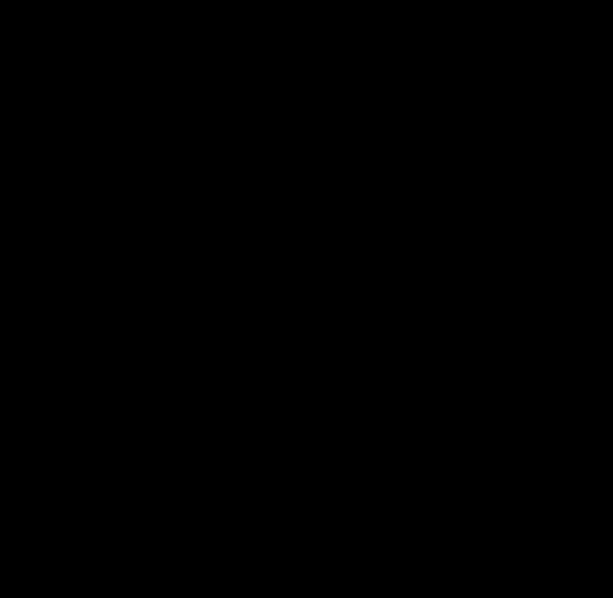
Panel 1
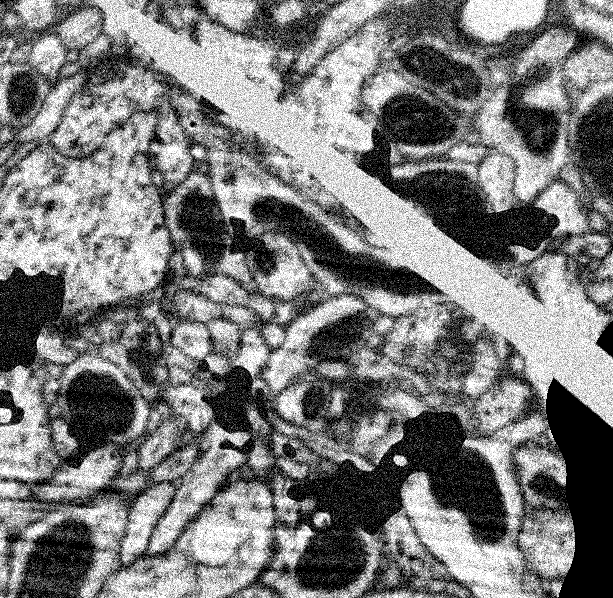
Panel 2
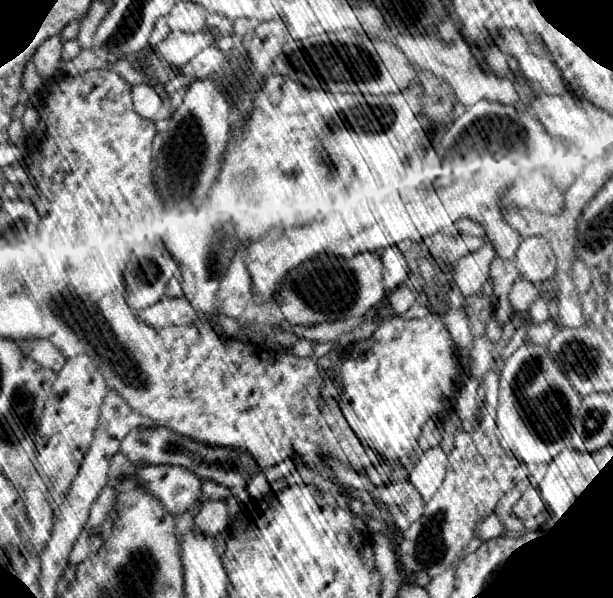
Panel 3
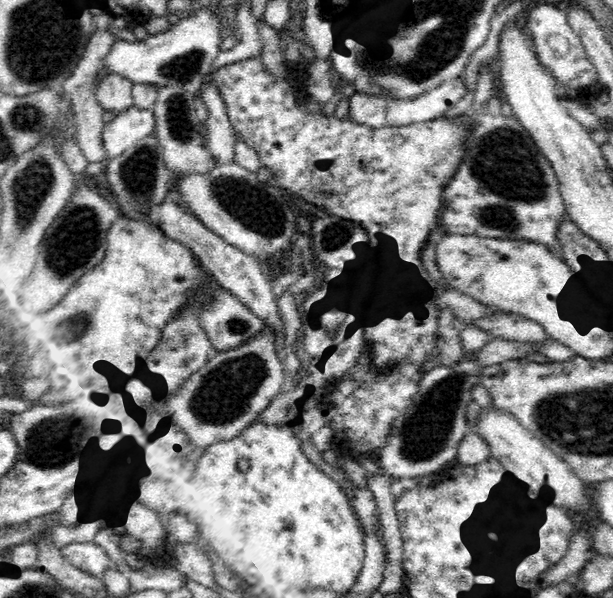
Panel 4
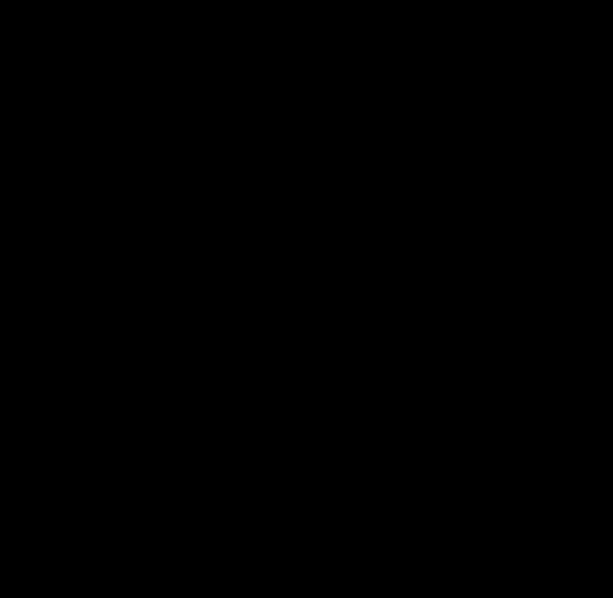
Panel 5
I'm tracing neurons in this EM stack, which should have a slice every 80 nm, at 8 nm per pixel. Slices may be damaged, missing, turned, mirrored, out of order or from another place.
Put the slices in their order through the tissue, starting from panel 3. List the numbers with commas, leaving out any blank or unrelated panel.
3, 4, 2

